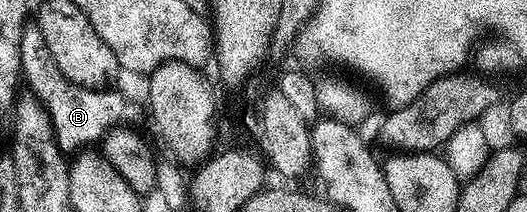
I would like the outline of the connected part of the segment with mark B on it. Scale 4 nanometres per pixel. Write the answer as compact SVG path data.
M34 19L27 20L26 26L22 28L20 67L25 88L40 99L40 103L48 111L58 146L62 150L78 151L83 147L93 146L90 145L93 141L94 144L101 142L107 131L123 120L122 112L128 107L128 101L117 91L85 89L69 81L64 71L56 67L56 59L52 59L52 51L48 51L48 43L44 43L44 31L40 31L37 20Z

